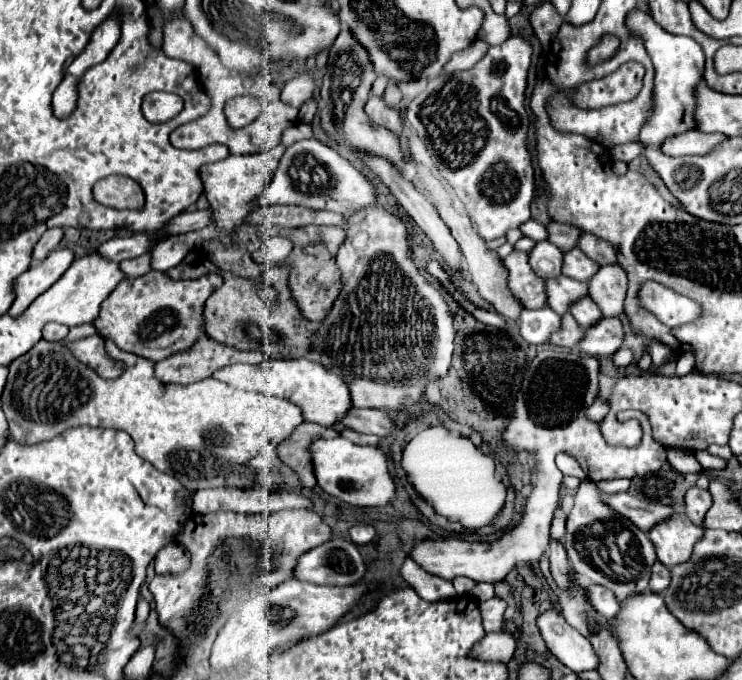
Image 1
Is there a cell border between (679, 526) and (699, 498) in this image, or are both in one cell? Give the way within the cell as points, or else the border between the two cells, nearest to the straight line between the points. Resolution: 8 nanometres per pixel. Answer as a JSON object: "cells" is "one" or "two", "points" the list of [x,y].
{"cells":"two","points":[[684,509],[686,515],[690,518],[690,521],[692,521],[692,523],[698,524],[699,526],[703,526]]}

